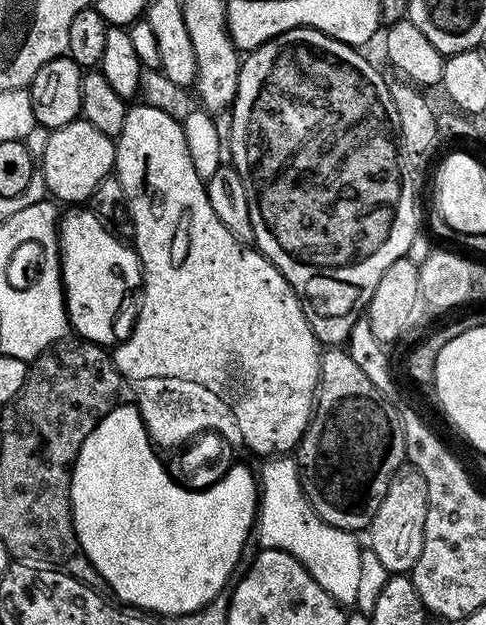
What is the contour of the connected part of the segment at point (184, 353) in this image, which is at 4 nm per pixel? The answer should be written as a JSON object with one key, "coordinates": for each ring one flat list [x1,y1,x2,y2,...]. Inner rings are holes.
{"coordinates":[[146,105,132,106,125,117,125,129,121,129,121,133,117,137,113,171,125,189,129,223,135,226,133,246,135,254,139,256,139,265,143,268,141,280,143,304,139,307,139,316,136,317,127,339,120,338,114,344,115,370,120,371,124,379,128,381,152,379,153,377,177,377,181,380,193,381,205,389,209,389,211,395,230,408,238,428,241,429,242,444,245,447,248,446,253,454,263,455,262,457,283,457,294,452,295,448,299,446,305,429,311,423,319,390,319,361,321,358,321,344,309,325,306,313,303,312,302,301,295,296,295,291,289,285,289,281,285,281,283,274,258,249,242,243,240,239,233,237,233,233,229,233,229,229,225,229,225,225,221,225,217,213,213,213,213,205,209,205,207,184,197,173,197,169,193,169,193,157,189,157,189,149,185,145,182,122,163,113,161,109]]}

